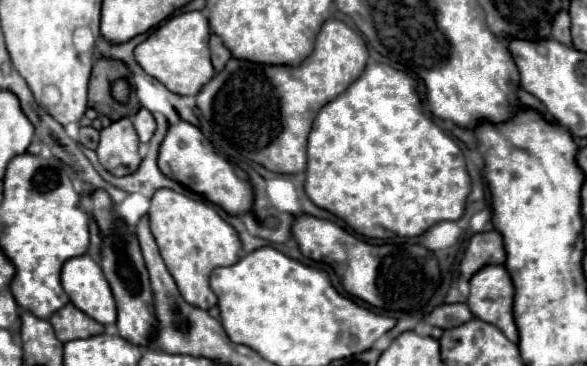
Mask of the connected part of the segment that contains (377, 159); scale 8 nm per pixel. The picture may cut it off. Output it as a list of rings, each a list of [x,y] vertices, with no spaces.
[[[373,62],[373,64],[367,64],[363,74],[343,94],[339,94],[331,102],[327,102],[321,108],[321,112],[315,116],[313,128],[309,132],[309,142],[307,142],[305,192],[307,192],[307,196],[311,198],[313,204],[317,204],[319,208],[325,208],[327,212],[345,220],[355,232],[359,232],[367,238],[389,238],[391,234],[411,238],[411,236],[423,234],[427,228],[431,228],[437,222],[459,220],[465,212],[465,200],[467,200],[467,194],[471,192],[471,180],[469,180],[469,174],[467,174],[467,168],[465,168],[465,158],[463,158],[463,152],[459,150],[459,146],[429,116],[425,116],[419,94],[417,94],[415,78],[411,77],[410,73],[398,70],[389,64]]]

